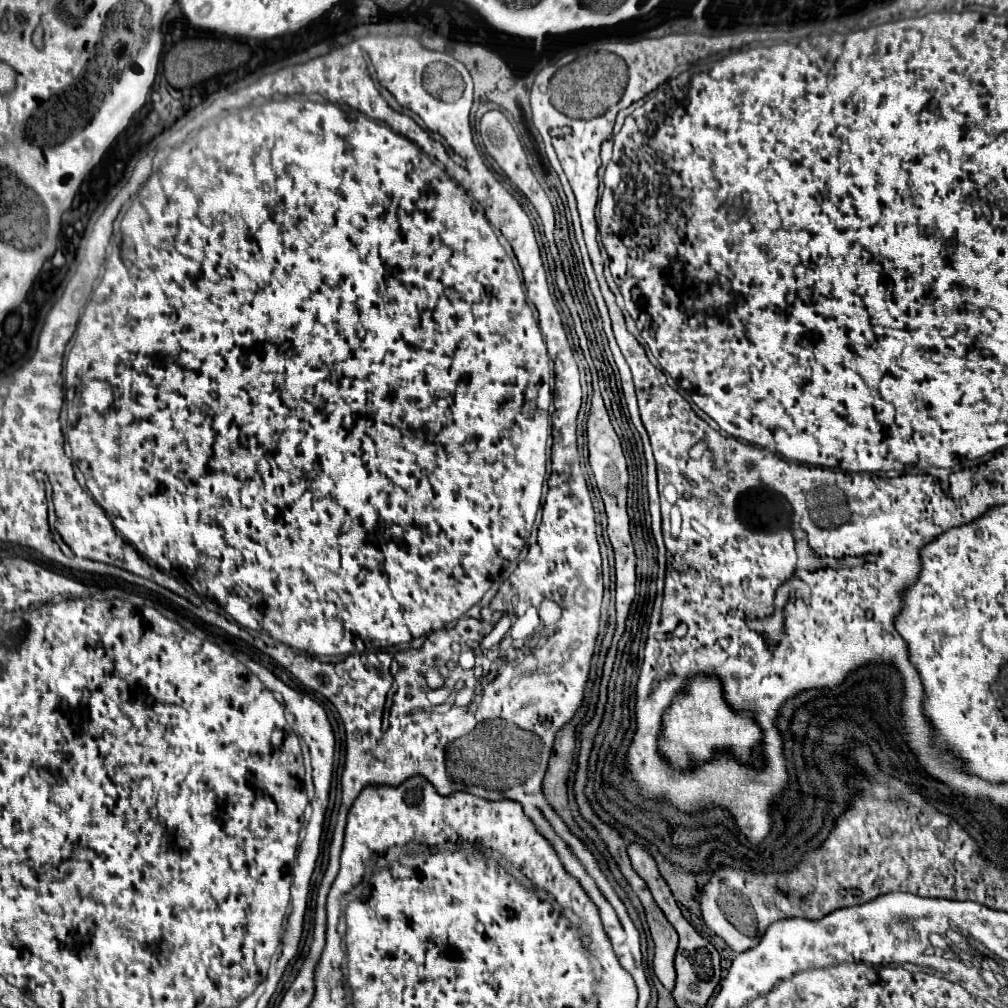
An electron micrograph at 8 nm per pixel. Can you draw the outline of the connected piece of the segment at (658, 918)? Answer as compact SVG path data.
M653 898L641 900L645 906L649 930L655 940L655 960L653 960L653 972L661 980L661 984L669 990L675 986L675 952L677 952L677 936L671 922L665 920L663 910L655 904Z

